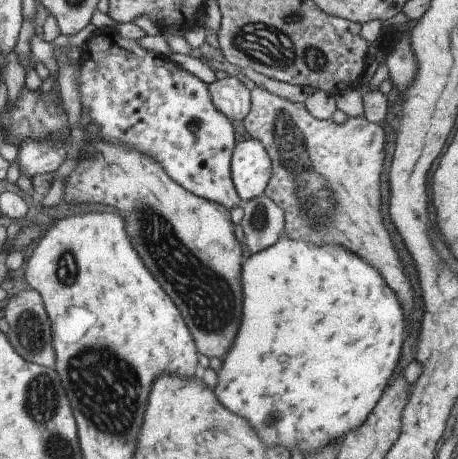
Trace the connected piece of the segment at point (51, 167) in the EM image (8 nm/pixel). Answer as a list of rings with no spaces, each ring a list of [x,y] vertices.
[[[64,139],[20,142],[16,153],[19,174],[25,174],[31,180],[35,174],[53,173],[65,156],[64,144]]]

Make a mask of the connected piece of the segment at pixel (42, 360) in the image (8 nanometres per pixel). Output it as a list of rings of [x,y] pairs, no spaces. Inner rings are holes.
[[[33,289],[17,292],[7,301],[2,317],[5,318],[8,326],[5,336],[11,342],[11,346],[17,350],[17,354],[23,356],[23,360],[27,362],[53,368],[50,322],[39,293]]]

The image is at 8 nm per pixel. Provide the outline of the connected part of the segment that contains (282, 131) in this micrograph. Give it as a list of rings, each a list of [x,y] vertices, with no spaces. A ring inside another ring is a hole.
[[[255,86],[250,91],[250,109],[242,120],[245,132],[253,140],[258,140],[271,161],[271,176],[266,189],[262,192],[270,198],[284,214],[282,233],[294,241],[315,244],[331,242],[343,246],[363,258],[367,264],[375,266],[379,272],[383,268],[383,282],[395,292],[399,306],[403,308],[405,322],[413,312],[413,290],[405,276],[403,264],[395,252],[389,232],[383,227],[379,213],[381,192],[379,192],[379,172],[383,164],[383,129],[365,120],[365,118],[347,117],[342,125],[331,120],[319,121],[309,114],[303,103],[293,103],[277,95],[270,94],[261,87]]]

